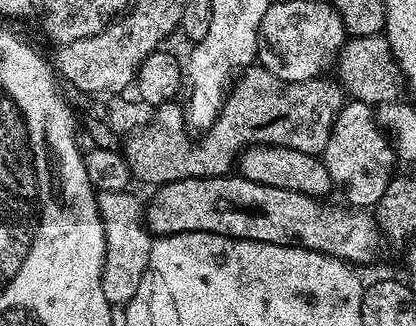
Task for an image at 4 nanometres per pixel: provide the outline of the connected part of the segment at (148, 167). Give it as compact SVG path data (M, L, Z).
M253 65L233 82L224 101L224 110L210 125L208 131L199 136L197 143L188 140L189 128L184 126L185 108L179 102L169 101L159 104L151 112L151 119L144 127L133 131L123 140L122 154L127 159L131 178L151 185L173 183L179 179L209 179L229 174L239 160L241 152L248 147L289 147L299 153L319 156L332 132L332 121L344 108L346 96L339 82L317 77L305 83L282 81L275 70Z

